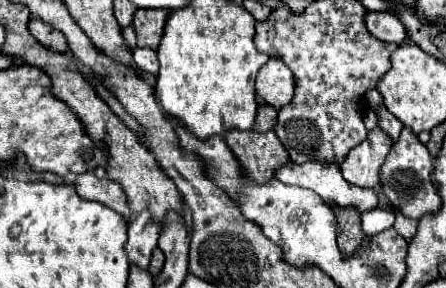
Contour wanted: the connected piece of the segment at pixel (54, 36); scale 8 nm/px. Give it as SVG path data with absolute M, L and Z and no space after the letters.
M32 17L30 23L28 23L28 29L30 29L30 33L32 33L40 43L44 43L46 47L52 47L52 49L56 49L56 51L60 51L60 53L66 53L66 51L68 51L66 37L64 37L60 31L56 31L54 27L50 27L48 23Z

